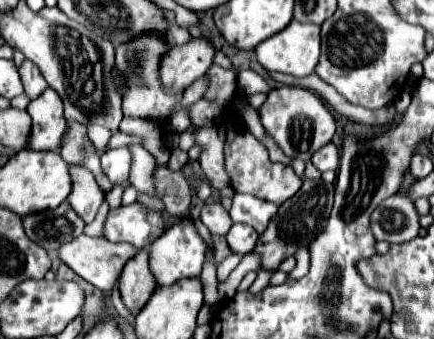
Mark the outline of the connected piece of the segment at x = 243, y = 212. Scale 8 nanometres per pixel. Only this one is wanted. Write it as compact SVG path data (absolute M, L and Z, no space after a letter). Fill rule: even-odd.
M238 193L232 201L230 217L232 223L246 223L256 229L258 235L262 235L270 223L270 219L276 215L278 205L272 205L270 201L260 201L252 195Z

